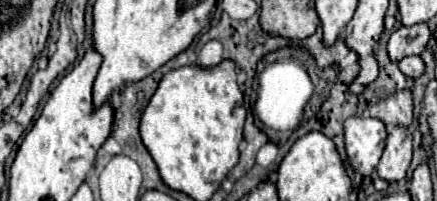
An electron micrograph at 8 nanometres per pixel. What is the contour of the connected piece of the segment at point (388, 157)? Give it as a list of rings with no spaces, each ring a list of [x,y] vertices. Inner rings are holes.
[[[397,126],[389,132],[385,152],[377,164],[377,174],[387,182],[403,180],[411,164],[413,136],[405,126]]]

